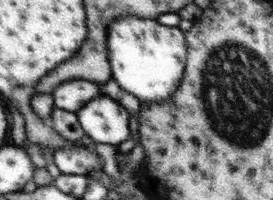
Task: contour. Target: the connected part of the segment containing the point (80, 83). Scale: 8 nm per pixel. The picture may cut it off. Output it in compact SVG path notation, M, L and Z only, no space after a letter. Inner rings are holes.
M75 79L75 81L63 83L53 93L55 105L59 109L65 109L65 111L79 111L81 107L85 107L85 103L93 101L93 97L101 97L103 95L101 87L102 85L85 81L85 79Z

